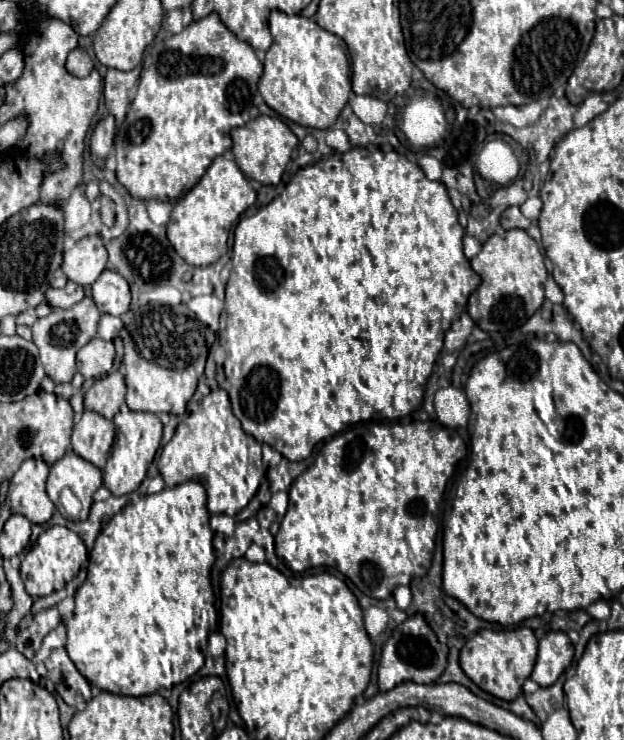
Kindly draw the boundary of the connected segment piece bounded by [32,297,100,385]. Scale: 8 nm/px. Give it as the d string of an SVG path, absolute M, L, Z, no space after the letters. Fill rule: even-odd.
M84 297L70 309L54 309L50 315L38 319L32 325L32 337L40 351L40 359L44 365L46 375L58 383L70 383L76 373L76 353L84 347L90 339L96 337L96 323L100 319L100 311L96 309L94 301Z

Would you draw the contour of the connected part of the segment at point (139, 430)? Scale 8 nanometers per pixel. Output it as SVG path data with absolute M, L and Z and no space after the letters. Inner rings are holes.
M122 409L112 419L116 437L112 445L112 453L104 467L104 485L112 491L112 495L126 495L140 487L146 477L146 471L160 447L162 439L162 421L154 413L138 413L130 409Z

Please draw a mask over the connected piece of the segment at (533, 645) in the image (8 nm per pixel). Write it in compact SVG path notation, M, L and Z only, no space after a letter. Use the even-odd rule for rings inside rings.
M528 627L514 629L482 629L470 637L460 651L460 667L462 671L478 685L482 691L504 699L514 701L522 693L522 683L530 677L538 653L538 639Z

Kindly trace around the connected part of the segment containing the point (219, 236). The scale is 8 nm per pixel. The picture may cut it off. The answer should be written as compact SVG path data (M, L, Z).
M216 157L202 179L174 203L172 217L168 223L170 243L176 253L190 265L206 267L216 263L228 251L228 233L242 211L246 211L256 201L256 191L242 175L232 157Z

